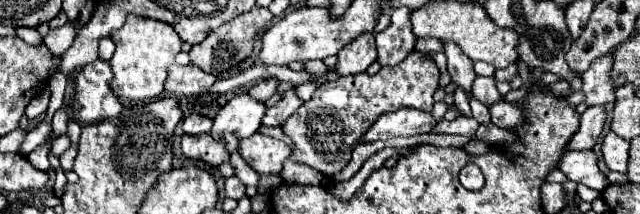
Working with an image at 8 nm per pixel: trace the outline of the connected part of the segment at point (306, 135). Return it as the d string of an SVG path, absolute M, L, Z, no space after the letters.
M412 51L408 59L394 67L382 67L374 77L362 73L338 77L336 81L318 85L314 97L302 103L300 109L292 117L288 117L282 127L282 131L296 143L292 159L328 177L340 173L350 161L356 141L362 139L364 131L382 113L396 111L402 107L432 111L433 95L438 89L438 81L440 69L436 67L436 63L424 53Z

